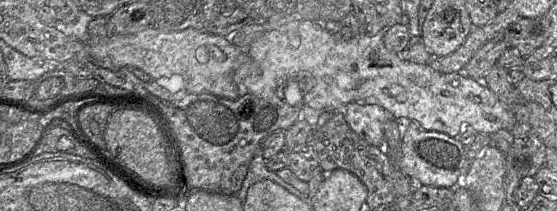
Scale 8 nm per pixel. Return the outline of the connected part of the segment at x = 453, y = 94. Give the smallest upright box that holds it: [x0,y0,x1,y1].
[233,22,514,138]

